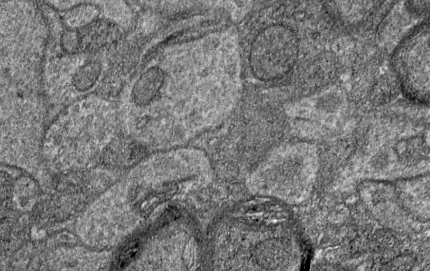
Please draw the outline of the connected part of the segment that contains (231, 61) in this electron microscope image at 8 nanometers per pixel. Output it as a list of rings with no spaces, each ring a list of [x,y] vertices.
[[[230,23],[224,29],[206,33],[199,38],[165,46],[157,55],[147,62],[142,70],[135,73],[129,80],[125,80],[123,87],[116,99],[118,134],[136,140],[147,150],[148,153],[167,151],[170,149],[187,146],[193,138],[205,131],[220,127],[227,119],[229,119],[241,101],[244,91],[245,83],[243,79],[240,27]]]

